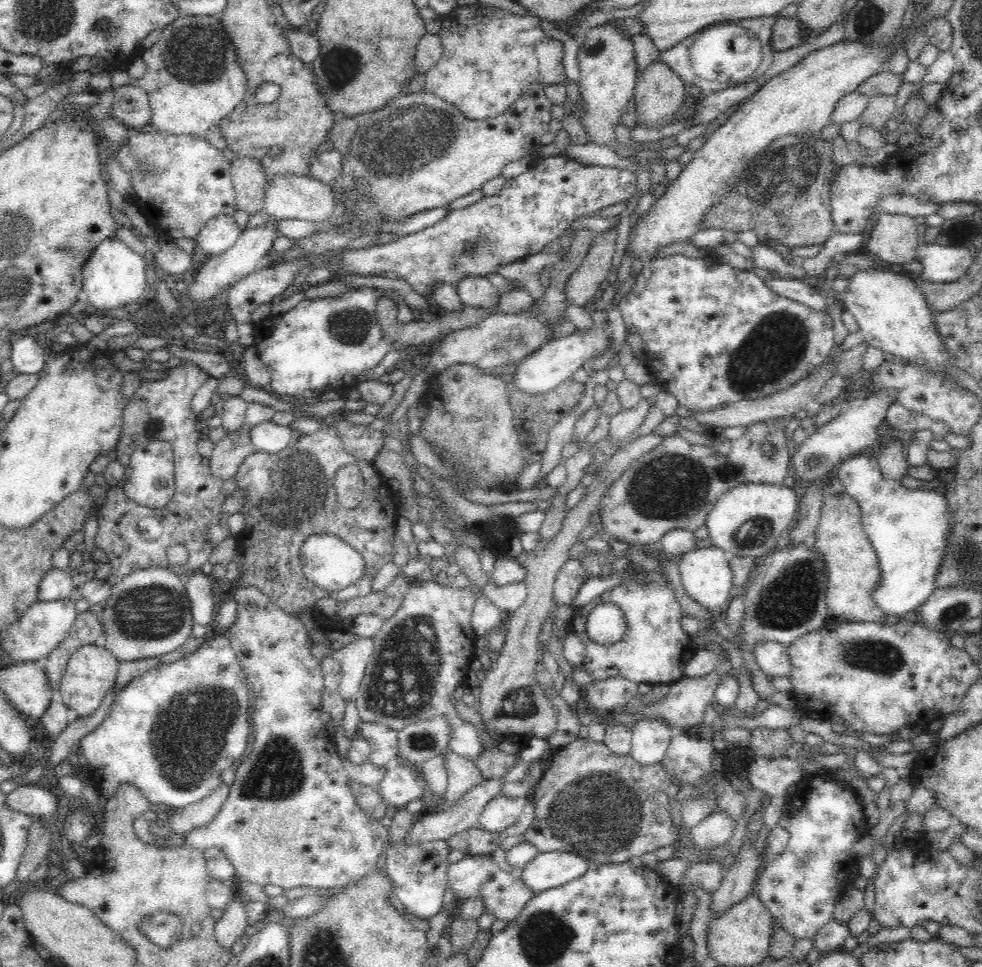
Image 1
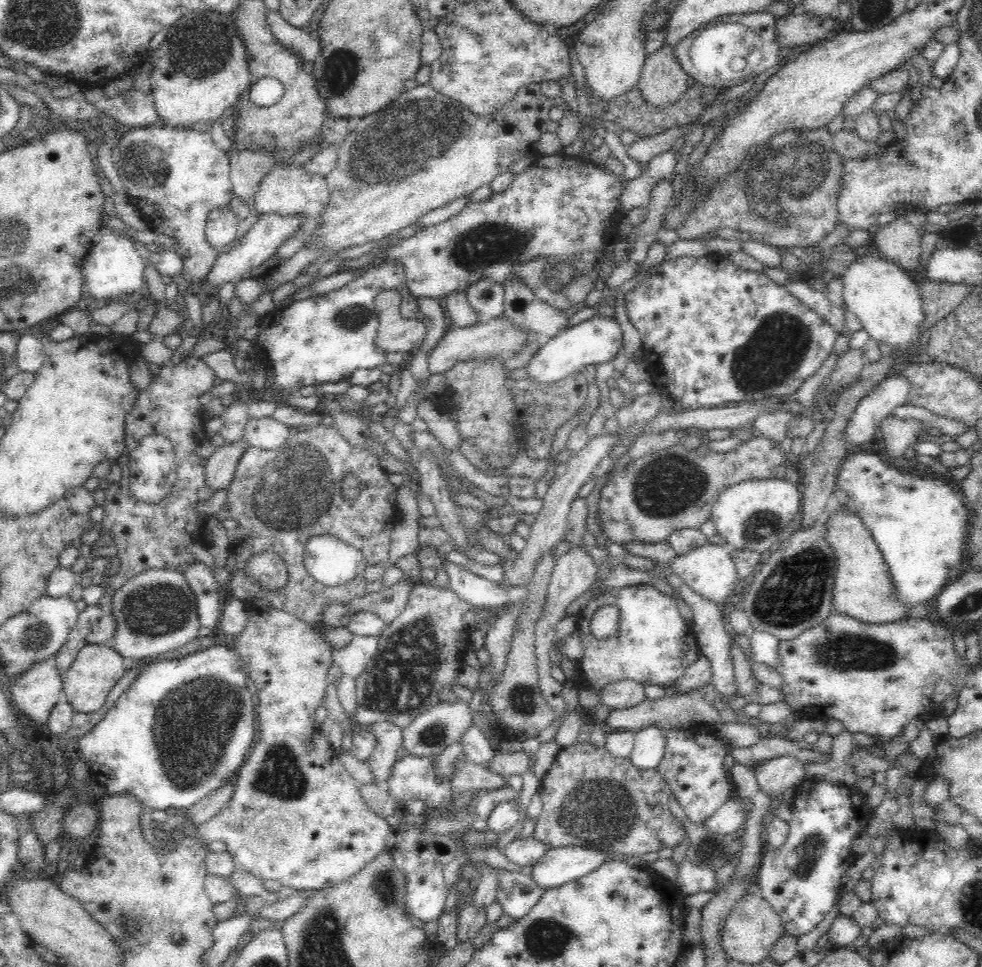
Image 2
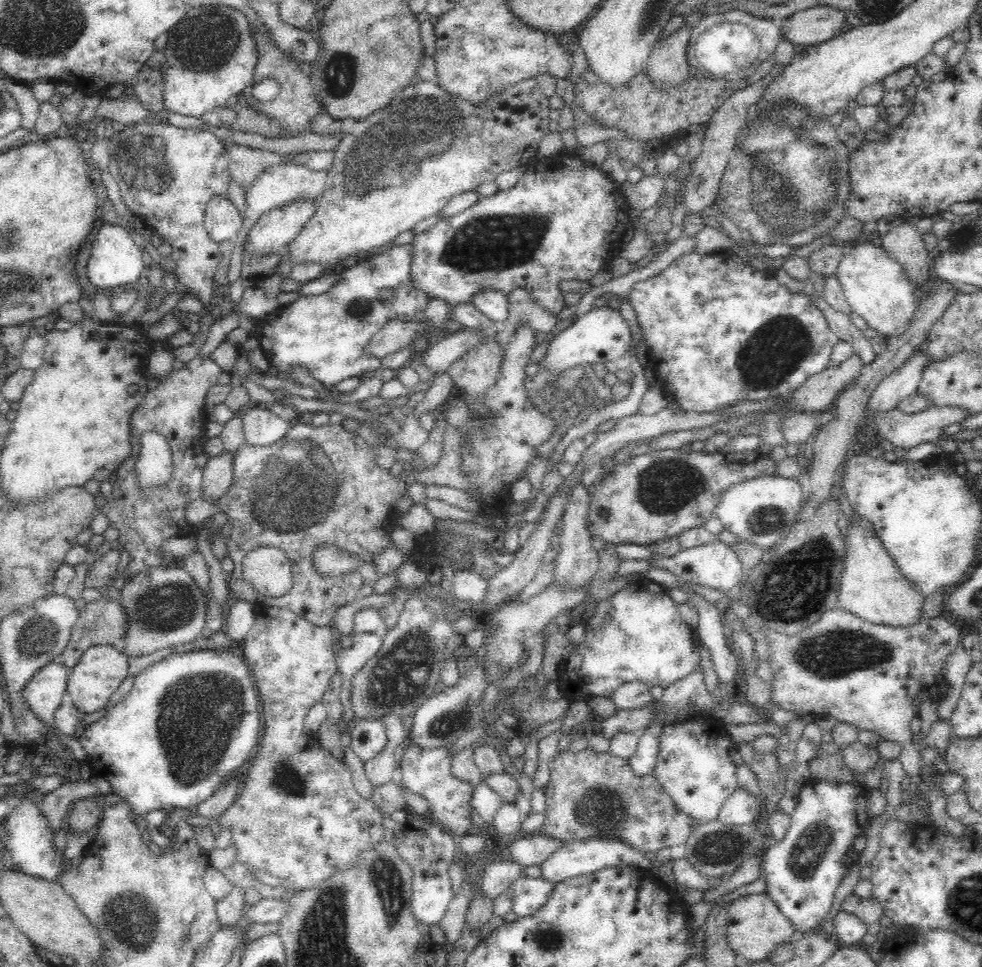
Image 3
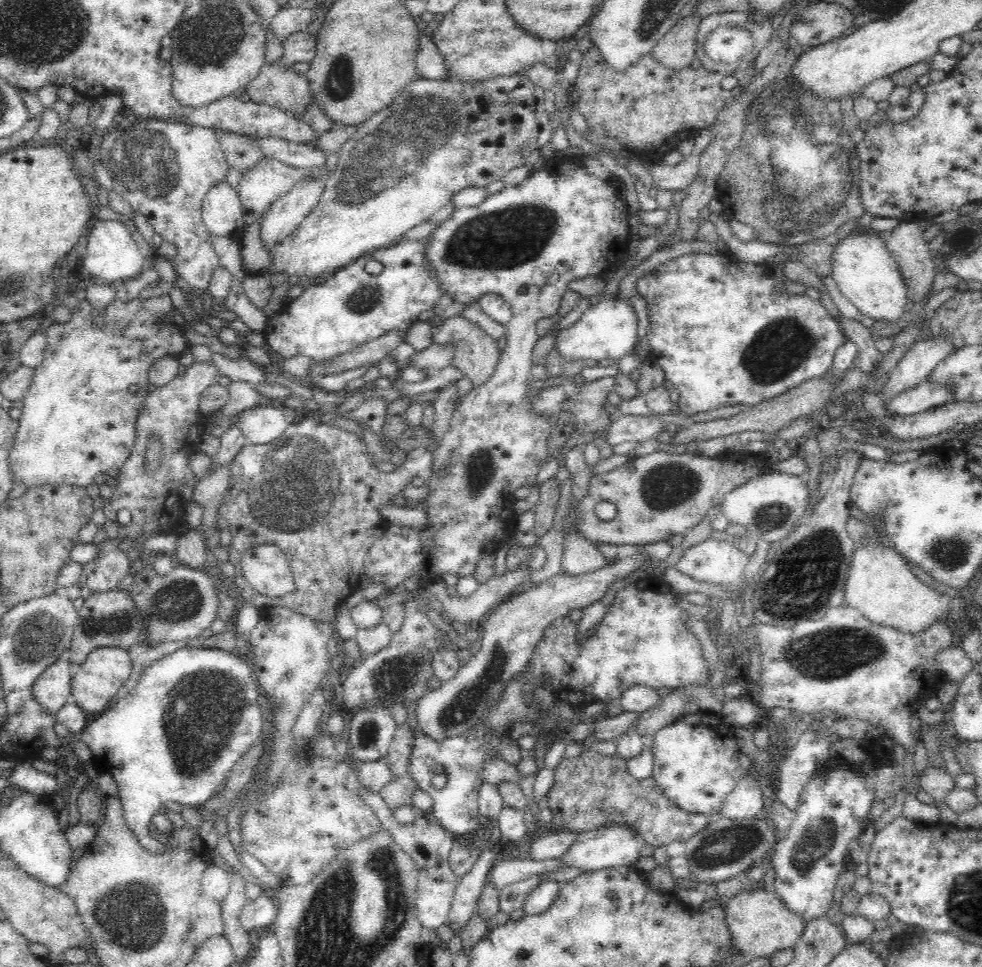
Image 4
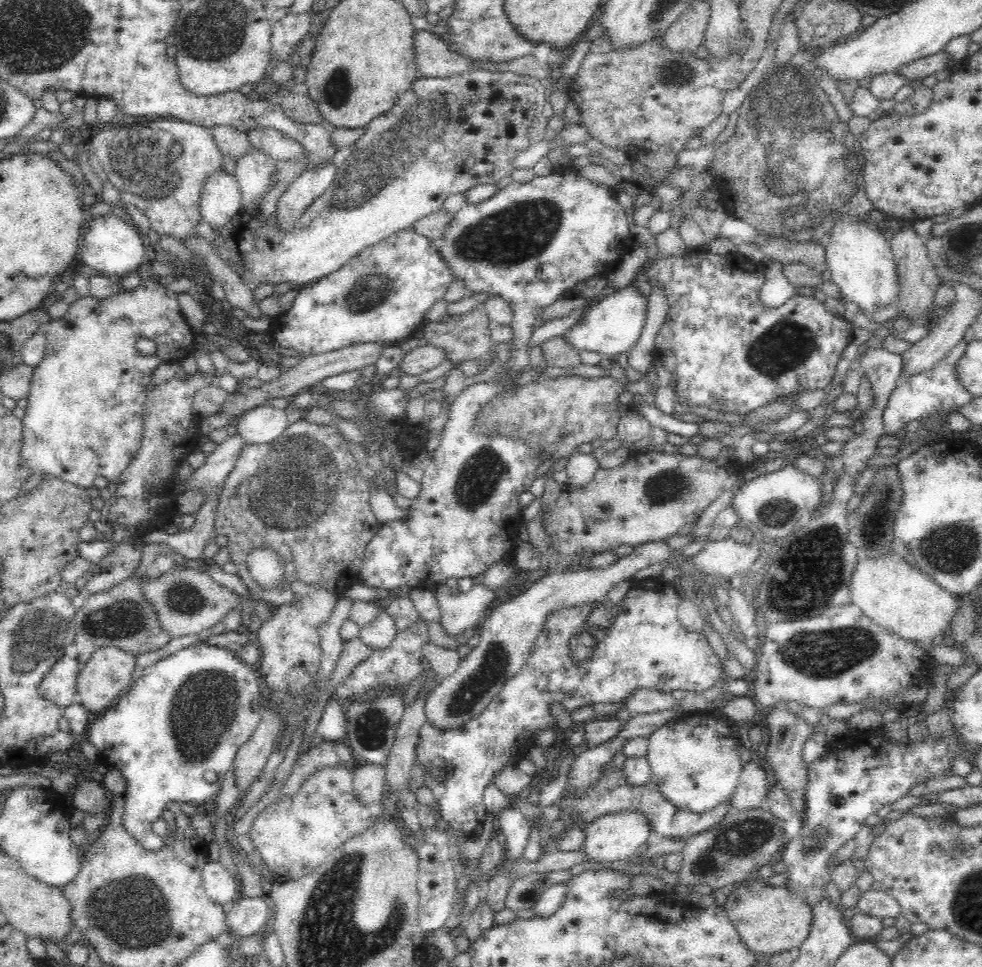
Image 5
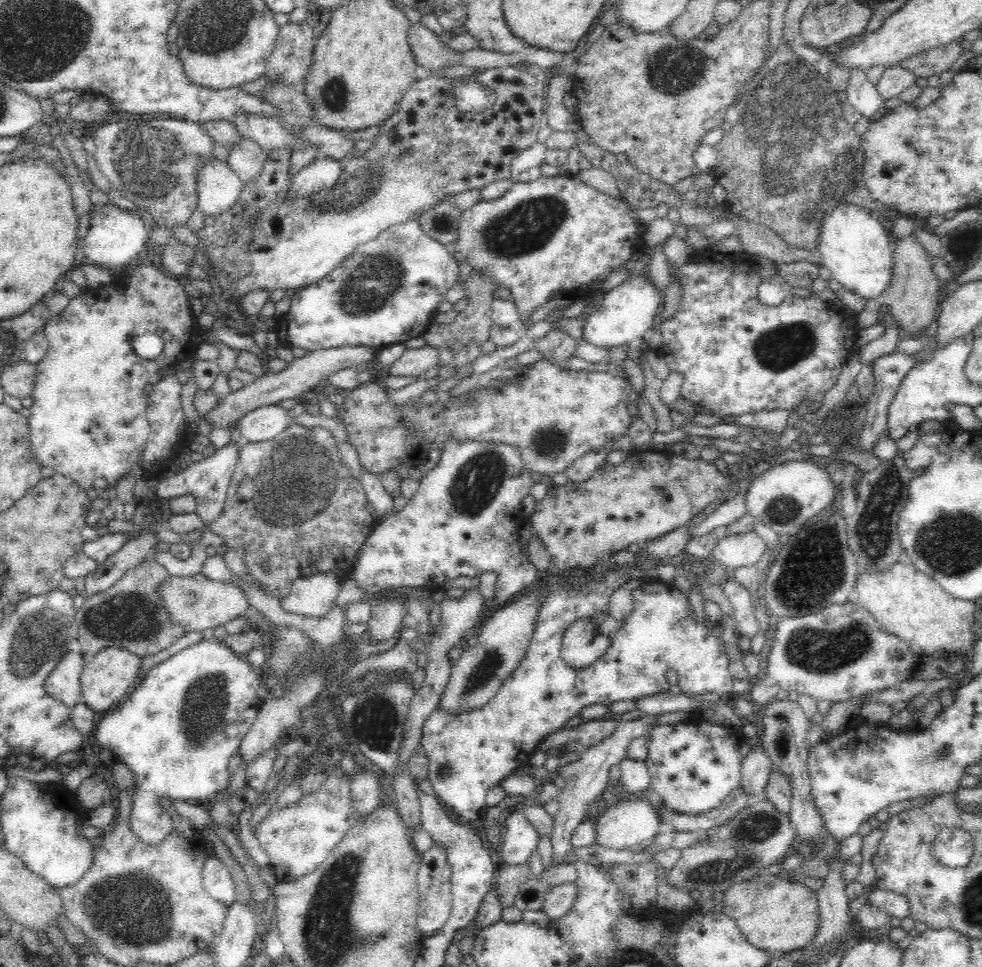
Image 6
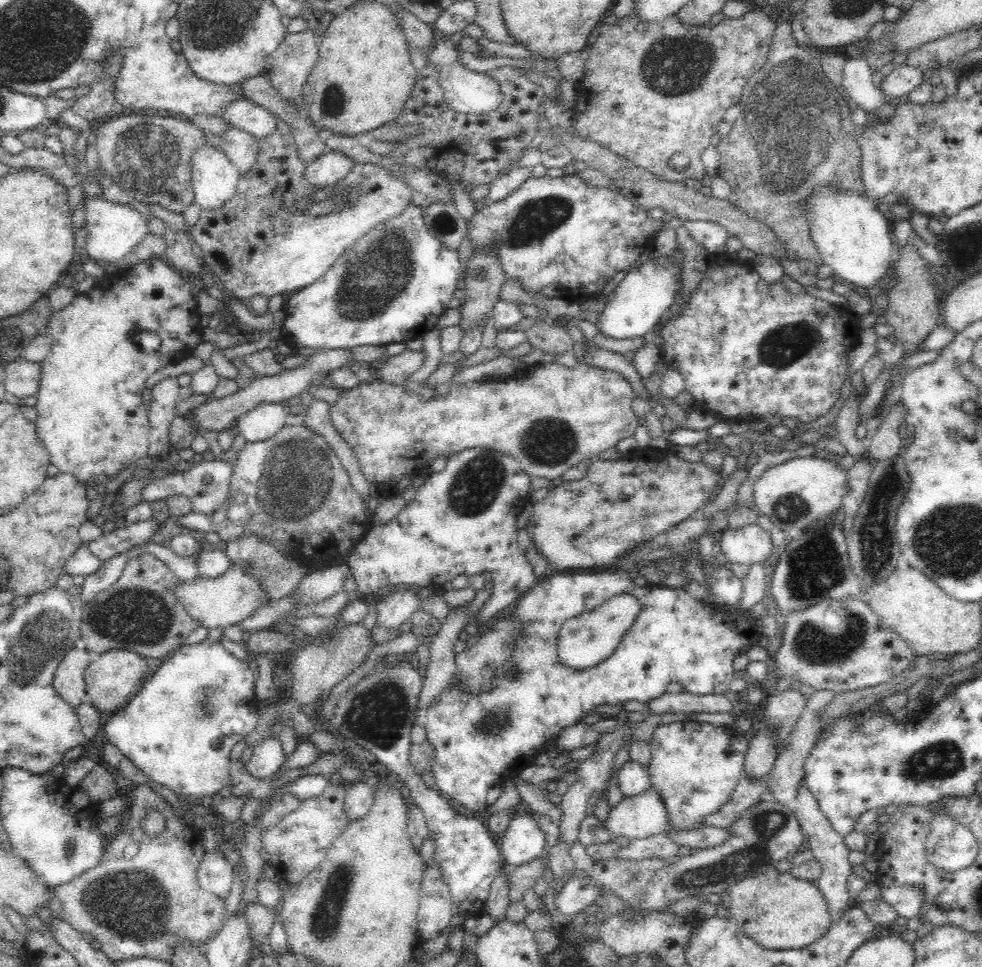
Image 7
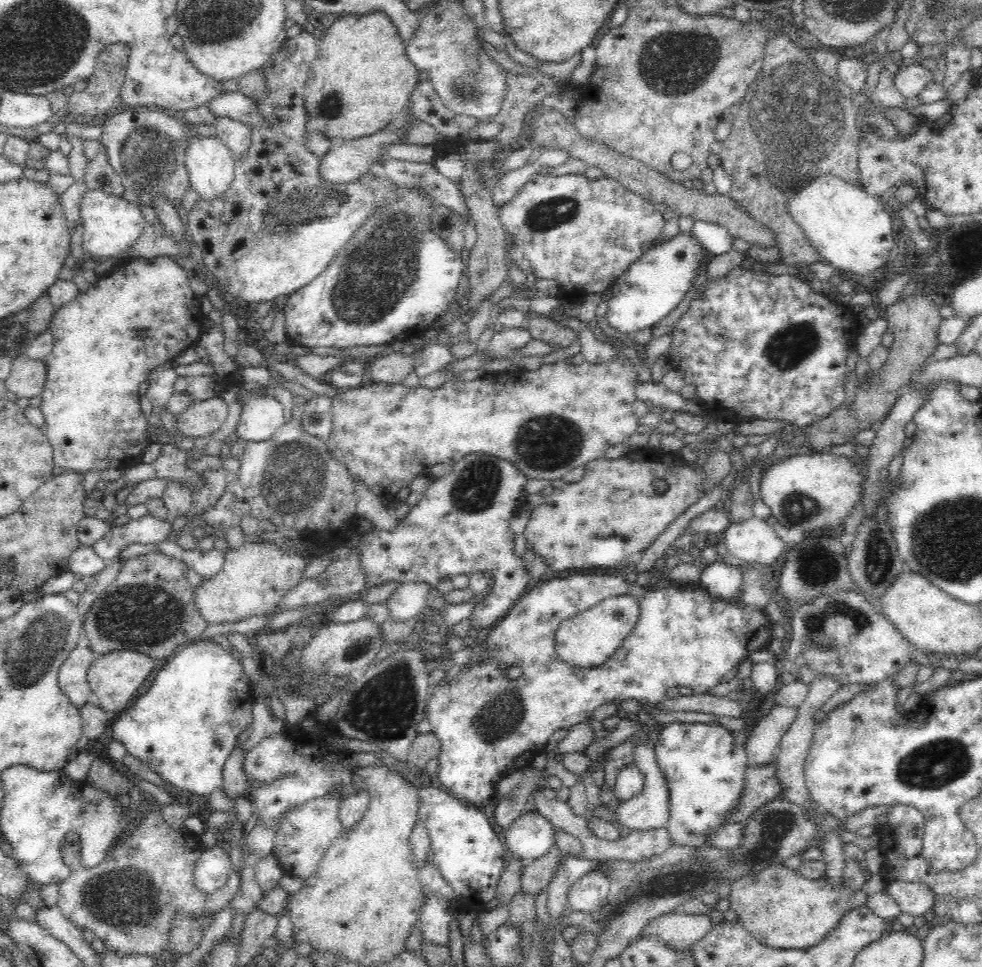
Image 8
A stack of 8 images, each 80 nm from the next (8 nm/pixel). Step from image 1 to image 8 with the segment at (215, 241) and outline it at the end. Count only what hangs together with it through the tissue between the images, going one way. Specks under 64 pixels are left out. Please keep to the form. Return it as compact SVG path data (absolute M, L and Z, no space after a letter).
M198 135L189 140L187 148L186 167L198 200L213 201L223 197L236 170L229 148L218 137Z

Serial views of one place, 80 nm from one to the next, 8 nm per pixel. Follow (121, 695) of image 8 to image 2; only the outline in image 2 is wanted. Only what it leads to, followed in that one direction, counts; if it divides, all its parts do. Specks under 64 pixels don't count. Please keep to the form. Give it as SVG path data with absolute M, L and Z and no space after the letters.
M90 644L84 646L65 674L62 692L66 695L75 713L90 714L99 710L108 696L108 692L122 678L127 661L118 652L105 645Z

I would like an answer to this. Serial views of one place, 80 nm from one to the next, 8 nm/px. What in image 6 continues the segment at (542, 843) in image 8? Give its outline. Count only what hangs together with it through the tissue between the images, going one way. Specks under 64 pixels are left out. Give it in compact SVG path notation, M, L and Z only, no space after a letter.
M519 807L506 809L500 820L503 835L500 842L499 863L519 865L526 862L531 852L537 849L539 834L536 829Z

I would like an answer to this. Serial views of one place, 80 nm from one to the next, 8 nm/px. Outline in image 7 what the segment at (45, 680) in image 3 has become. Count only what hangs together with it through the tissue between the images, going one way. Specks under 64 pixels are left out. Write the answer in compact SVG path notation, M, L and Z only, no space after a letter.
M76 640L72 642L72 648L65 654L64 659L60 661L52 678L51 683L56 694L74 709L86 700L84 671L93 658L93 655L85 650L84 640Z

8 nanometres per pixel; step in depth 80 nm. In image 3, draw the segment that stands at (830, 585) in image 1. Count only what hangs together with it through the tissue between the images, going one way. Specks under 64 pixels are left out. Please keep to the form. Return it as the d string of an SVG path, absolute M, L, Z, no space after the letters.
M853 517L846 527L840 528L844 535L844 569L840 580L837 608L854 614L872 624L910 626L922 617L925 597L913 588L901 574L882 541L867 530L860 519Z

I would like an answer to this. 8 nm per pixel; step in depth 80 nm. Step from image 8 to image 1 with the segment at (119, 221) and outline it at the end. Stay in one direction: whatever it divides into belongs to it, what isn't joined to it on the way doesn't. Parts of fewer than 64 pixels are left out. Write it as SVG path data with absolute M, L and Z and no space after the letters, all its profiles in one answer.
M118 238L102 242L83 266L82 290L88 296L87 302L90 306L106 312L148 297L149 289L144 270L144 259L130 250L124 242Z

